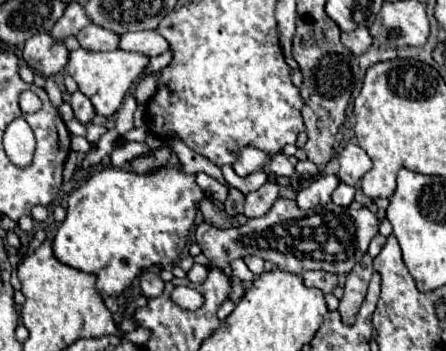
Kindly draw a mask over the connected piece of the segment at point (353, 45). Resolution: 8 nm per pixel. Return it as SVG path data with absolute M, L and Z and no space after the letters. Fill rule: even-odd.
M359 27L351 33L341 33L341 41L343 45L347 45L351 49L351 53L355 55L363 55L369 47L371 47L371 35L367 31L367 27Z

